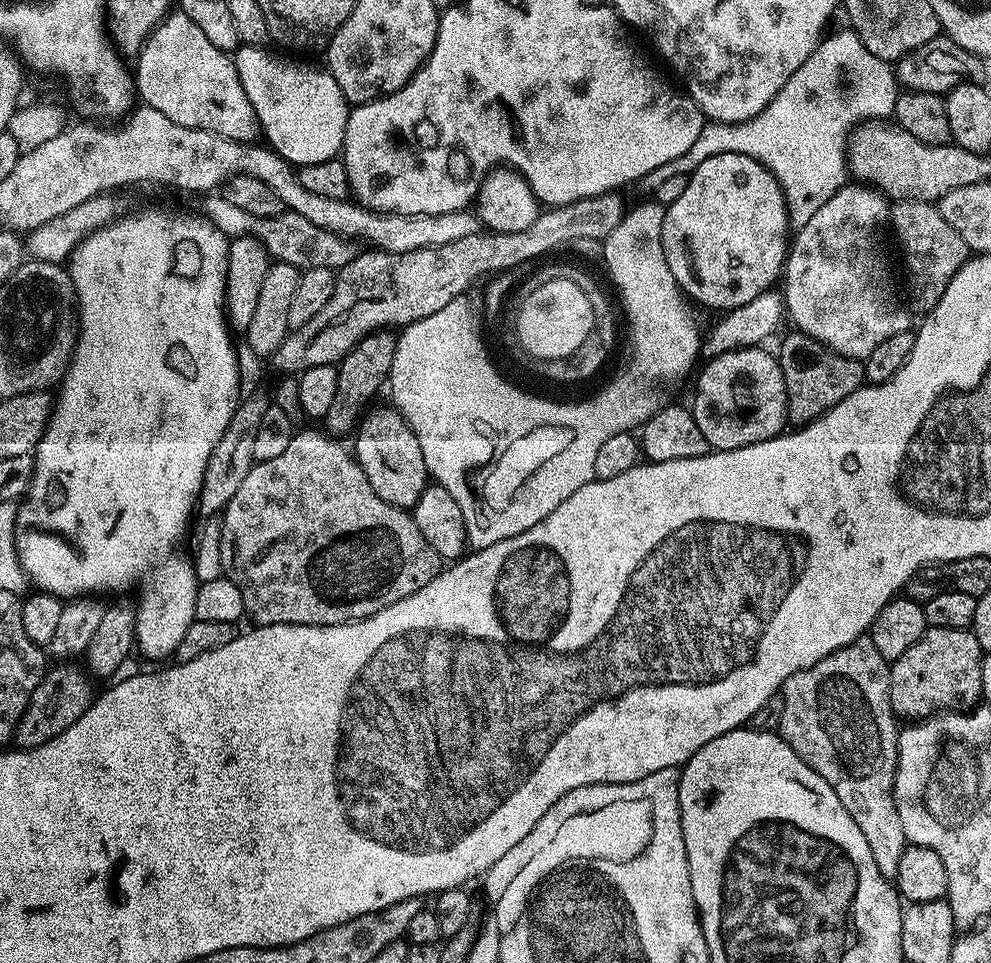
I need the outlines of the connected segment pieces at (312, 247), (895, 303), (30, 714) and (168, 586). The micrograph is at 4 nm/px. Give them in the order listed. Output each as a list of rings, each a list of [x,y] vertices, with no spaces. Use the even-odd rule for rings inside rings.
[[[208,194],[203,197],[203,215],[218,229],[223,236],[236,239],[240,236],[256,236],[266,246],[269,255],[279,263],[293,265],[298,269],[322,266],[339,270],[349,263],[356,255],[355,245],[344,237],[322,230],[308,218],[288,209],[282,210],[274,216],[258,217],[238,208],[222,194]]]
[[[849,182],[844,187],[838,189],[834,194],[834,198],[830,198],[830,202],[825,202],[815,214],[810,217],[810,222],[806,222],[806,226],[795,229],[794,235],[791,237],[788,245],[788,258],[784,261],[784,271],[782,273],[782,295],[784,298],[784,307],[786,316],[789,321],[793,320],[795,327],[799,331],[804,332],[810,338],[814,338],[818,342],[822,342],[830,350],[834,350],[838,354],[842,354],[846,358],[854,358],[863,361],[869,356],[881,342],[886,342],[886,338],[891,338],[893,334],[902,334],[909,331],[913,327],[912,316],[908,313],[906,305],[900,301],[900,296],[896,293],[896,288],[892,284],[888,284],[888,264],[884,260],[872,260],[876,256],[876,251],[880,248],[880,227],[887,225],[890,220],[890,200],[883,192],[879,192],[877,188],[859,182]]]
[[[60,662],[57,668],[49,667],[44,673],[42,682],[34,690],[26,710],[16,727],[14,744],[17,749],[27,750],[37,748],[62,734],[62,730],[70,730],[78,718],[91,706],[94,699],[92,692],[93,681],[89,673],[83,667],[80,668],[76,662]],[[89,680],[89,681],[88,681]]]
[[[172,556],[156,568],[156,573],[144,584],[144,597],[136,608],[136,644],[138,652],[152,660],[167,661],[178,648],[178,642],[196,621],[194,598],[200,584],[193,572],[193,561],[184,556]]]

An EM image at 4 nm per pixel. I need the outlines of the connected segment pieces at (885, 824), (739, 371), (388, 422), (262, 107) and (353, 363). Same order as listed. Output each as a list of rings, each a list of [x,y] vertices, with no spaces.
[[[865,634],[822,662],[786,678],[782,695],[786,714],[782,714],[779,735],[810,770],[830,782],[830,790],[858,822],[878,870],[895,878],[906,841],[892,793],[898,717],[890,702],[890,661],[878,654],[871,635]]]
[[[757,346],[755,348],[735,348],[733,352],[723,352],[720,356],[711,357],[707,361],[708,364],[700,372],[700,377],[696,380],[696,397],[690,401],[692,409],[692,417],[694,422],[698,422],[698,430],[702,430],[702,434],[706,438],[709,449],[717,452],[729,452],[735,448],[742,446],[754,446],[758,442],[766,442],[770,438],[781,435],[785,431],[788,424],[788,403],[786,402],[786,382],[782,378],[782,370],[780,369],[779,359],[775,355],[772,356],[767,352],[767,347]]]
[[[395,406],[365,411],[355,436],[354,459],[362,466],[362,474],[366,474],[370,486],[374,486],[374,494],[382,502],[390,502],[390,506],[412,509],[418,498],[422,498],[422,490],[428,487],[430,477],[426,458],[422,458],[422,446],[418,446],[418,438],[414,438],[414,430],[410,430],[404,415]]]
[[[240,45],[232,56],[265,141],[298,168],[335,159],[343,149],[350,111],[338,82],[325,67],[318,68],[268,50],[261,45]]]
[[[377,330],[369,336],[363,336],[357,344],[349,350],[336,369],[338,374],[338,394],[334,394],[334,402],[330,410],[322,418],[322,424],[331,435],[344,438],[357,427],[364,403],[381,387],[385,387],[388,375],[394,362],[396,353],[397,333],[392,330]]]

